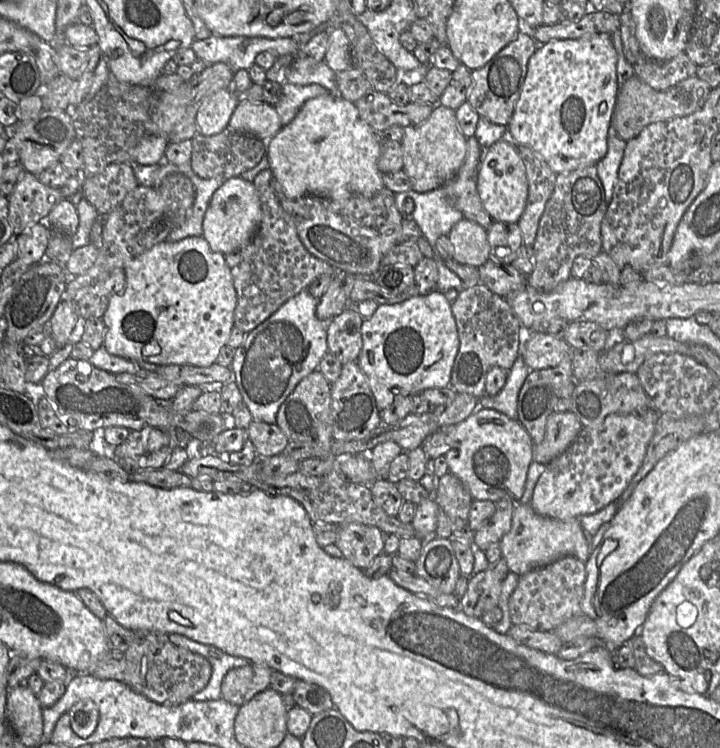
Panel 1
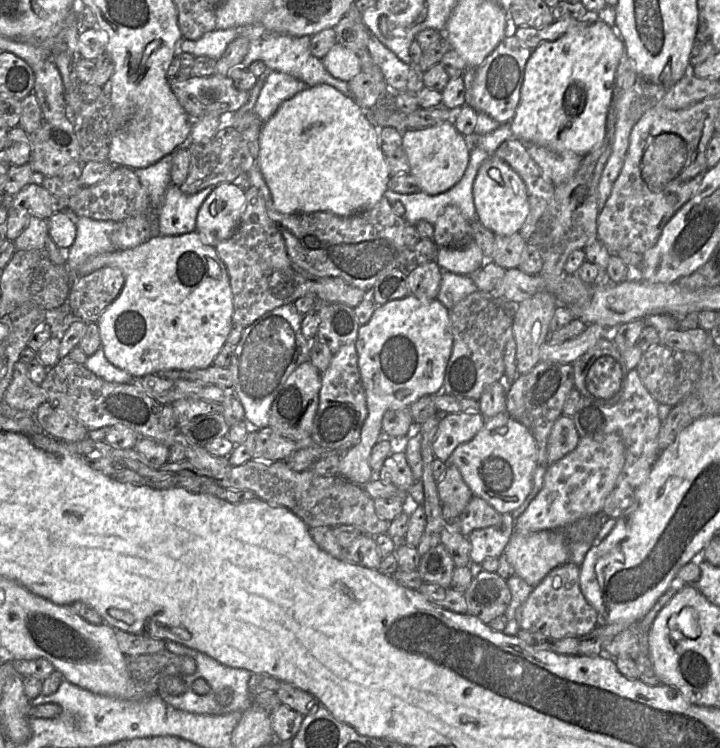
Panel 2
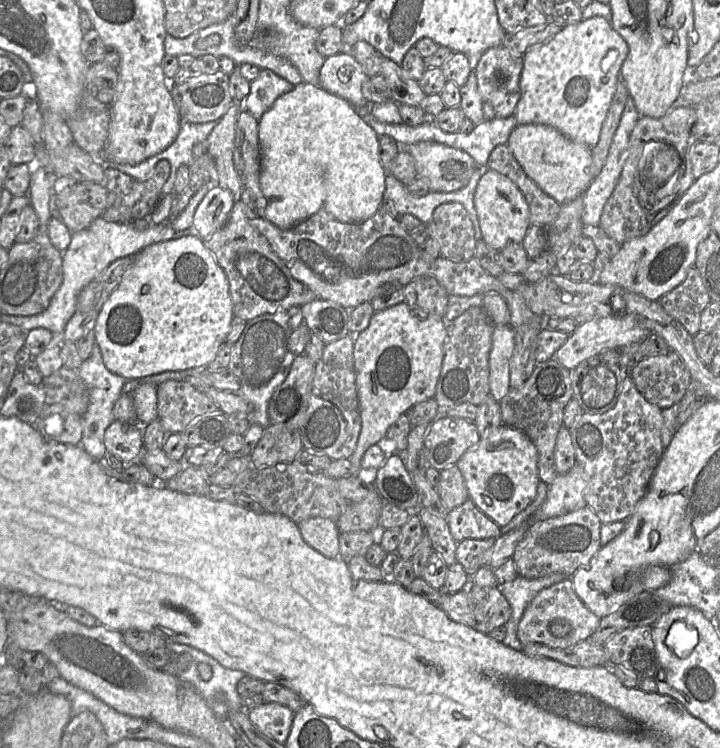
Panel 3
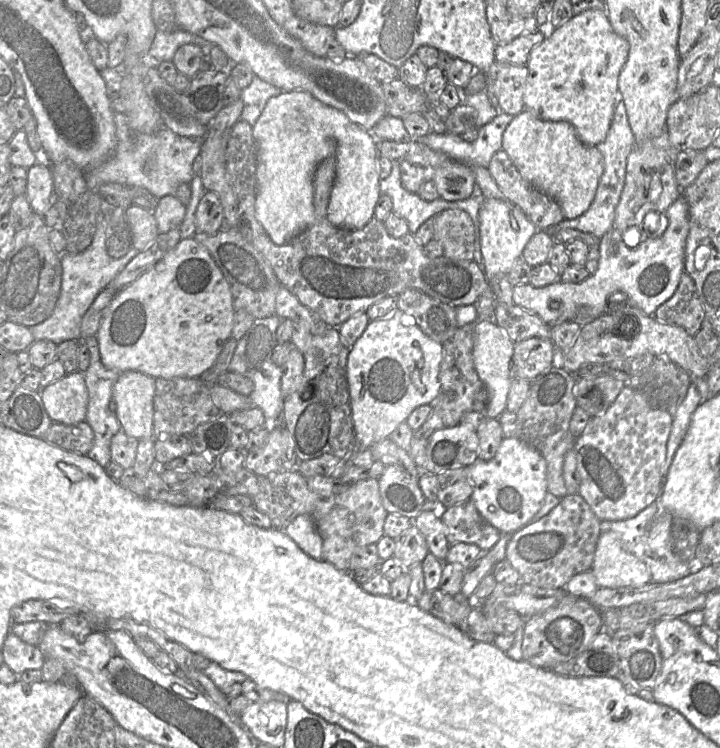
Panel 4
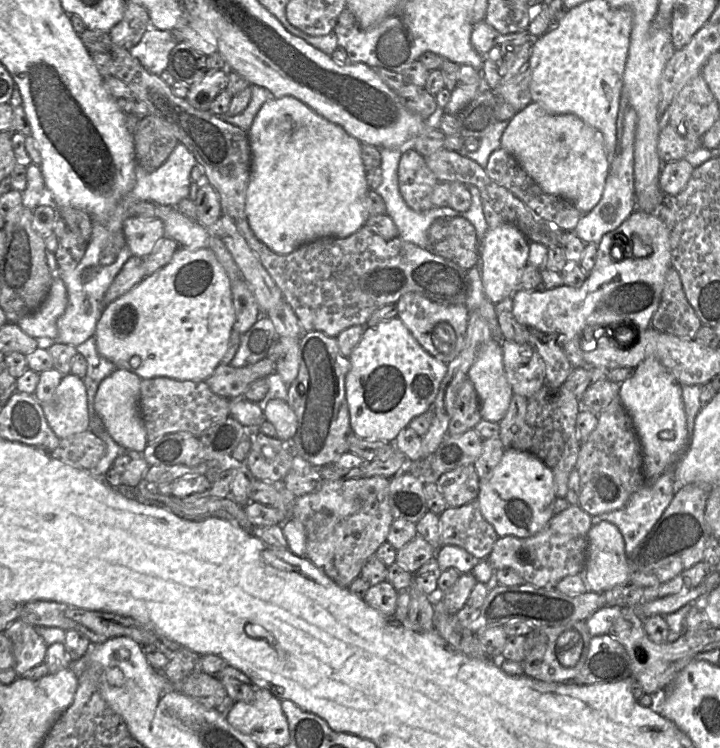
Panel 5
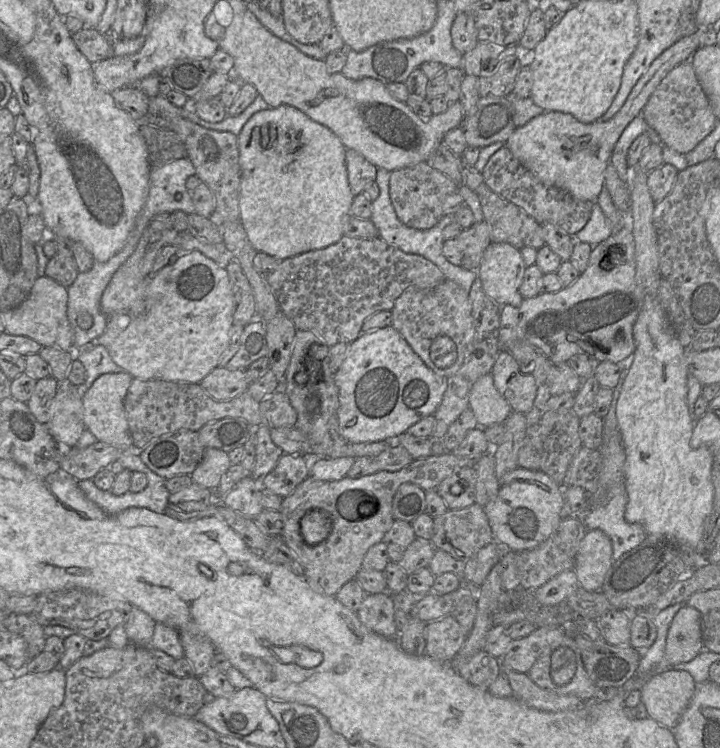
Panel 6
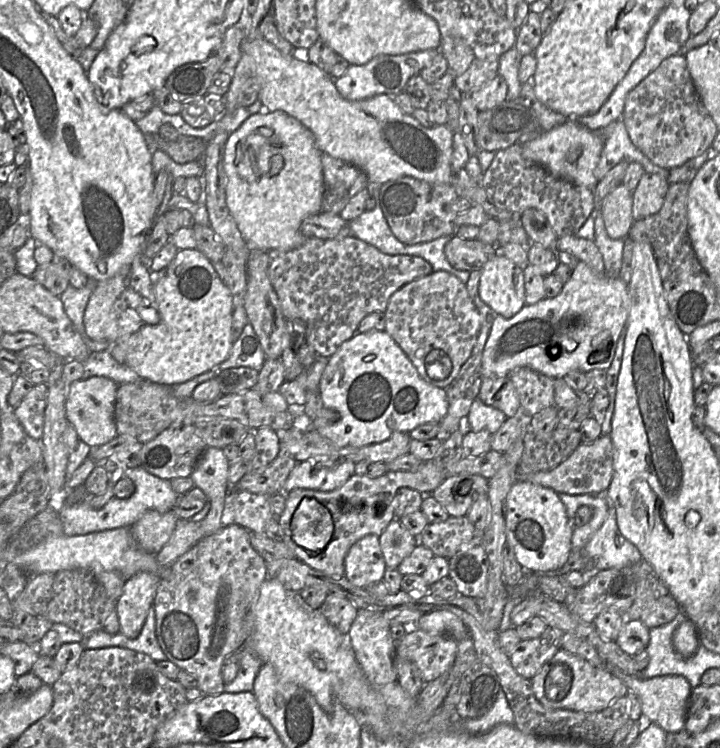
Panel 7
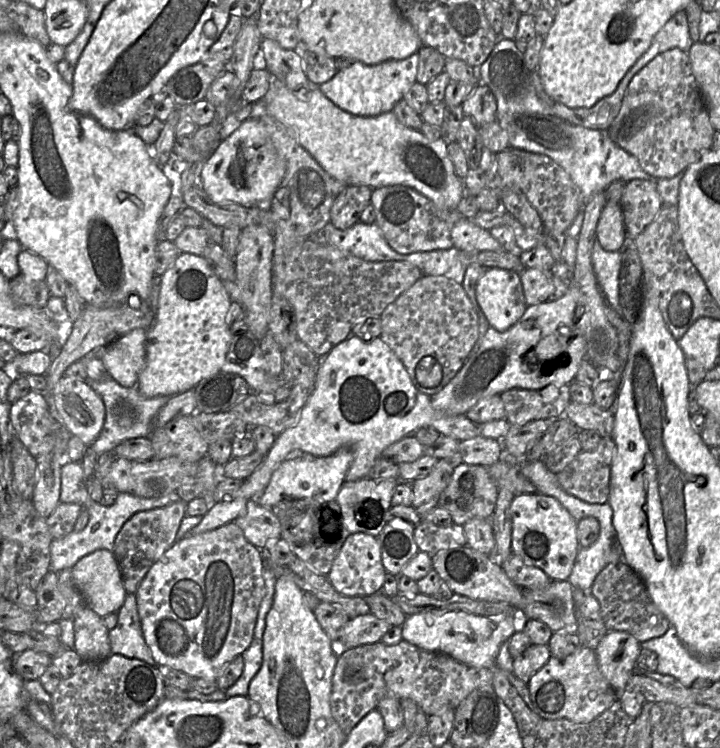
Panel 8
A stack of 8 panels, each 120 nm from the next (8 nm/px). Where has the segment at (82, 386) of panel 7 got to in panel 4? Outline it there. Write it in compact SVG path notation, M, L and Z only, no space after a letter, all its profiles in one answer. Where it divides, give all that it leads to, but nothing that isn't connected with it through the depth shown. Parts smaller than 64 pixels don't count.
M139 371L120 373L113 385L113 411L129 437L153 438L154 393L155 379Z

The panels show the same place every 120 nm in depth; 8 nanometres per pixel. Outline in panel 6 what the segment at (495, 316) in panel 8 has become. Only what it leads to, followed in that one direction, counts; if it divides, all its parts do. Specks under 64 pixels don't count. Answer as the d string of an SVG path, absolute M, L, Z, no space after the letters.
M491 243L477 270L487 296L500 306L519 306L526 266L520 249L508 243Z

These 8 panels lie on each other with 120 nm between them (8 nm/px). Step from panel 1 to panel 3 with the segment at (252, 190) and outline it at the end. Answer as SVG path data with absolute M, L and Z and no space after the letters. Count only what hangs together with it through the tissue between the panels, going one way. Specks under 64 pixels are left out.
M219 186L212 187L195 211L192 231L203 241L208 240L225 225L234 203L229 191Z

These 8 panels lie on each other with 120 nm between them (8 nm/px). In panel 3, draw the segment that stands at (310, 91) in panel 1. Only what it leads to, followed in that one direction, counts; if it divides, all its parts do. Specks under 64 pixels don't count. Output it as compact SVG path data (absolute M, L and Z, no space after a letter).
M261 69L258 77L251 82L250 92L244 99L244 109L259 120L278 97L293 88L292 83L273 71Z

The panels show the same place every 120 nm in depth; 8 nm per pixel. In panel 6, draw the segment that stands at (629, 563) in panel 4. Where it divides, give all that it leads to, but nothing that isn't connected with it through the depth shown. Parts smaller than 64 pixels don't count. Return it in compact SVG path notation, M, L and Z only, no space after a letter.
M599 529L586 532L574 568L579 585L590 592L599 591L612 563L612 543L608 535Z

